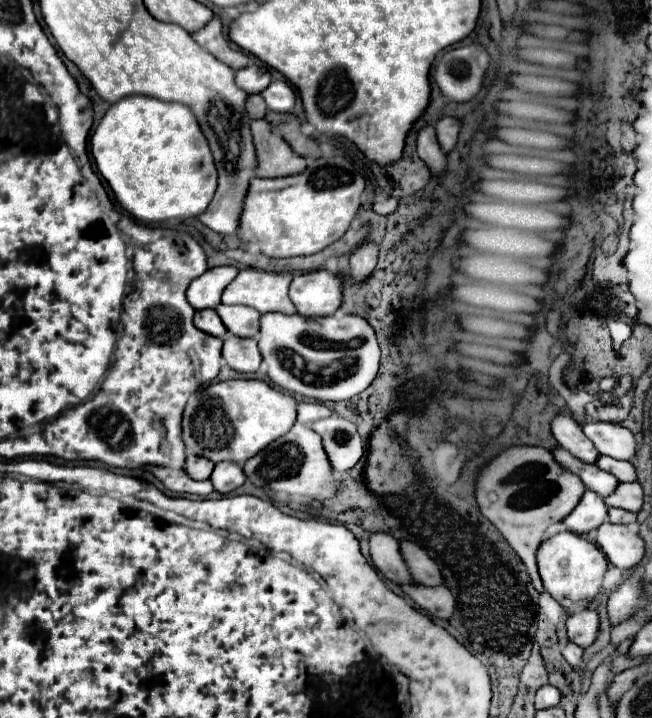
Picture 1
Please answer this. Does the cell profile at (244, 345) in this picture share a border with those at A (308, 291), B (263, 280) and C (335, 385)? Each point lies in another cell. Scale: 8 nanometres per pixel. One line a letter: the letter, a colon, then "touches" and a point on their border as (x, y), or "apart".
A: apart
B: apart
C: touches (258, 349)

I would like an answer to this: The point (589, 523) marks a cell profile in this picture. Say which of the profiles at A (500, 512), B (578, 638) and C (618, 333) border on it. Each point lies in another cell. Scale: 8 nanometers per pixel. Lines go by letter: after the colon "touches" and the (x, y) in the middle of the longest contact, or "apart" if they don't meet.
A: touches (576, 505)
B: apart
C: apart

